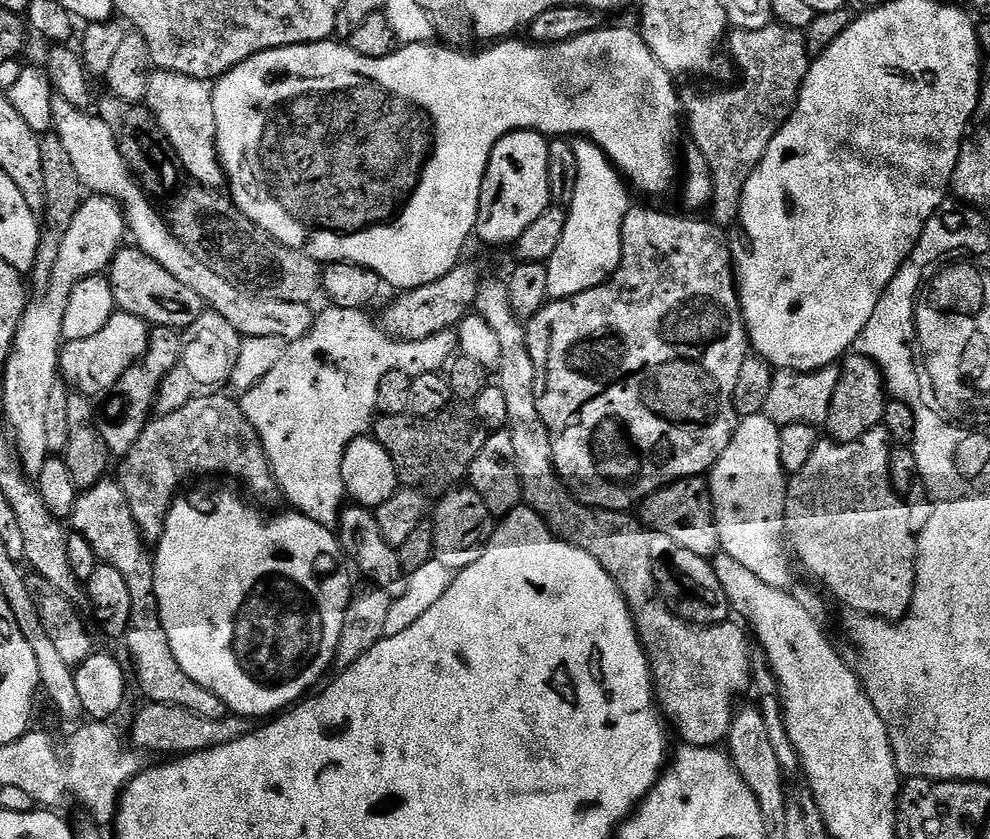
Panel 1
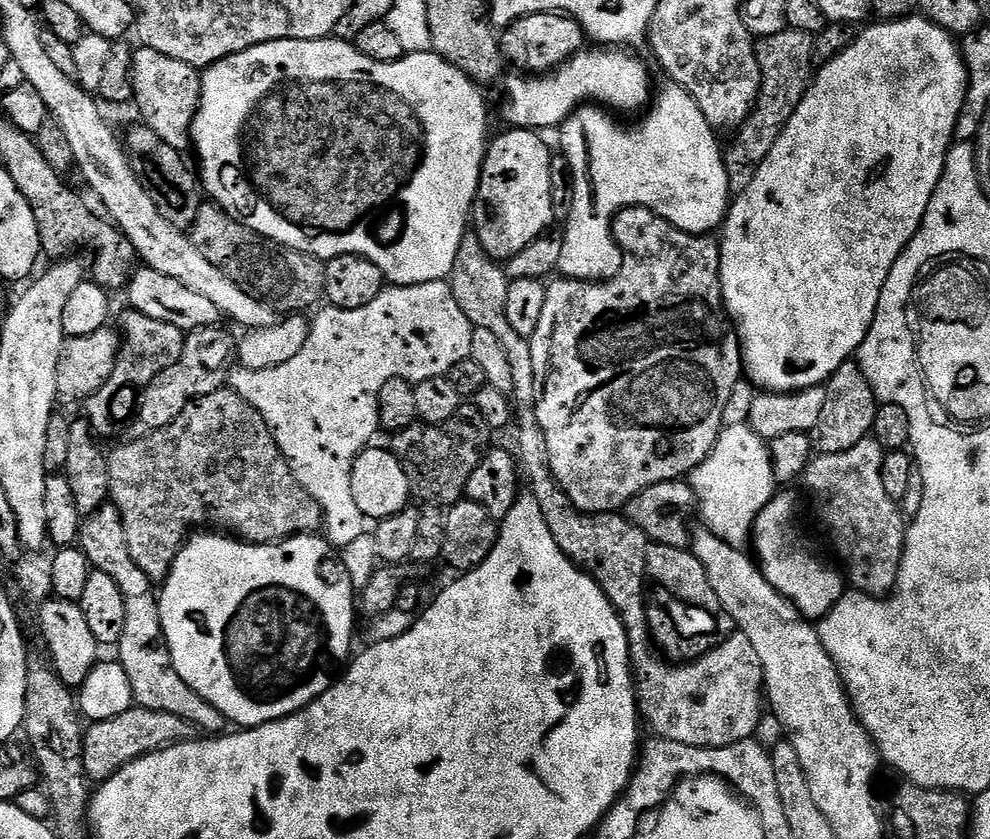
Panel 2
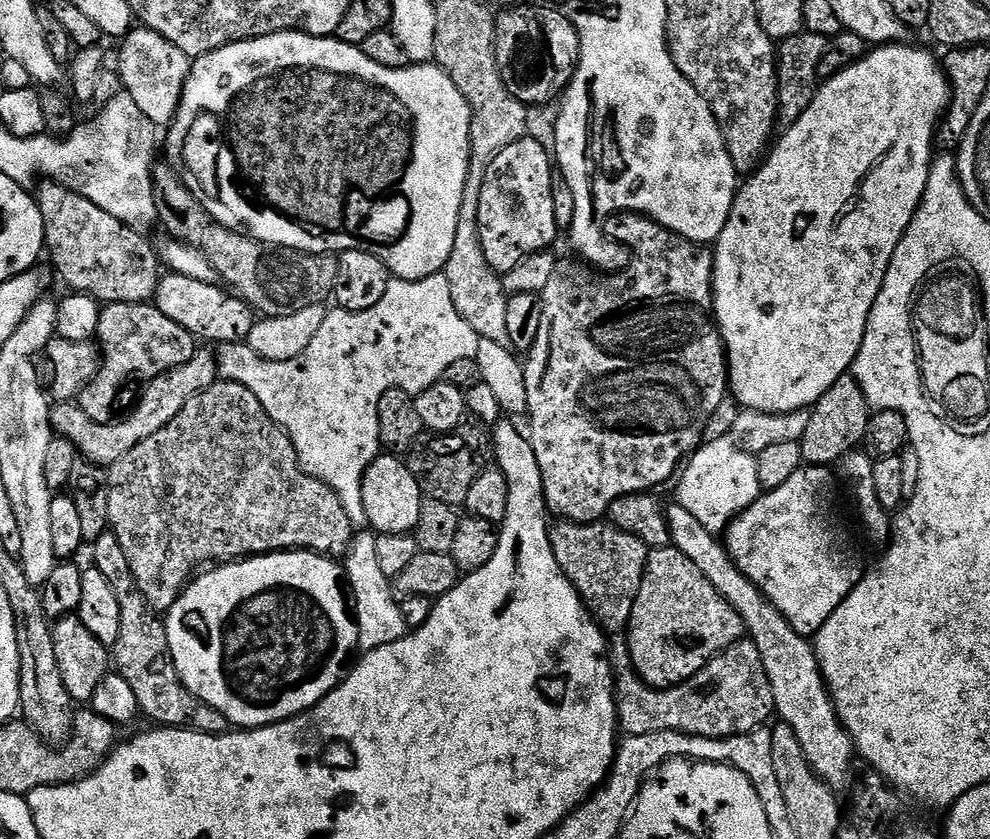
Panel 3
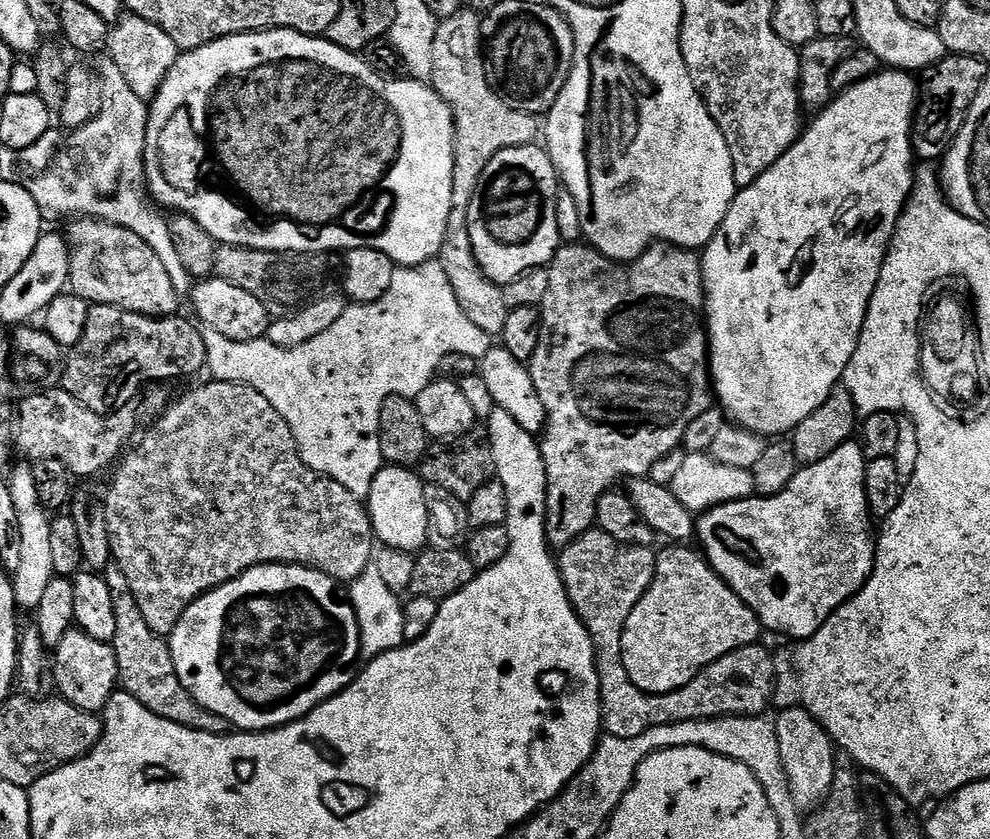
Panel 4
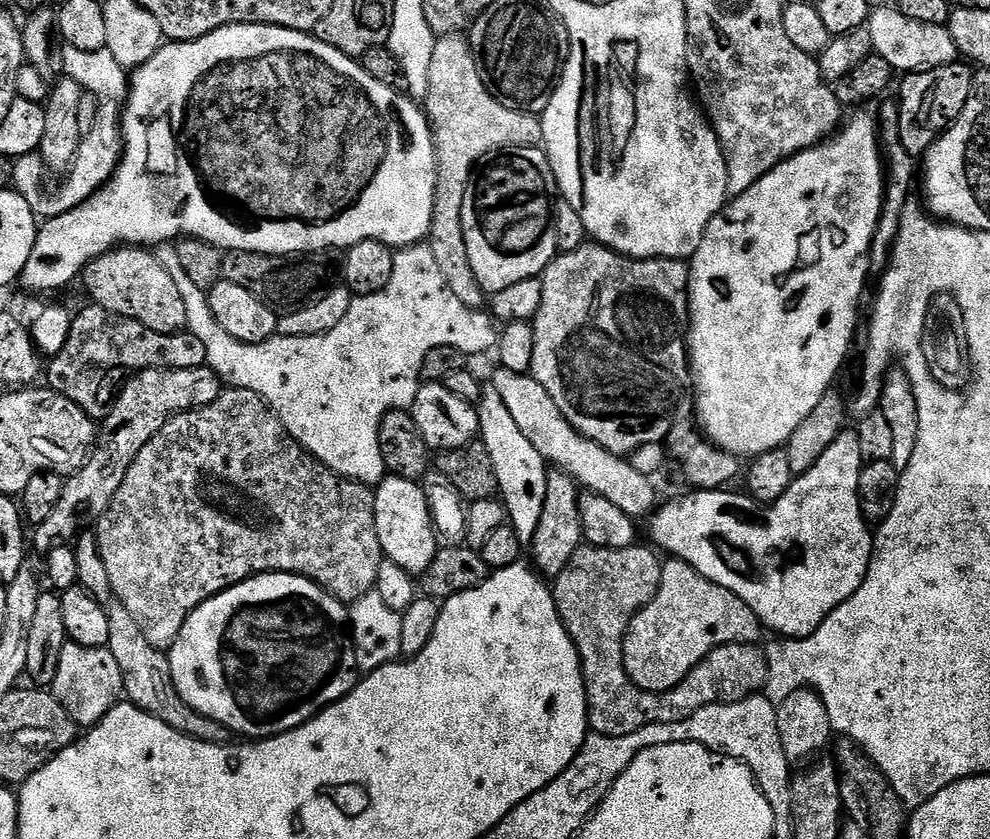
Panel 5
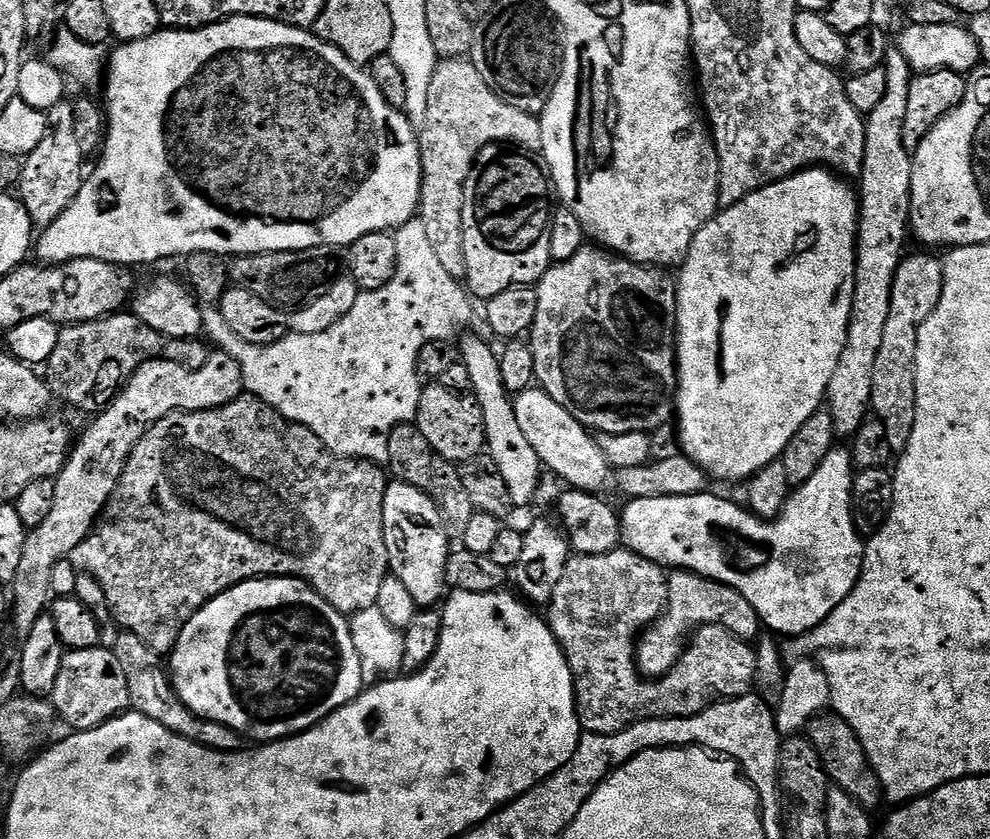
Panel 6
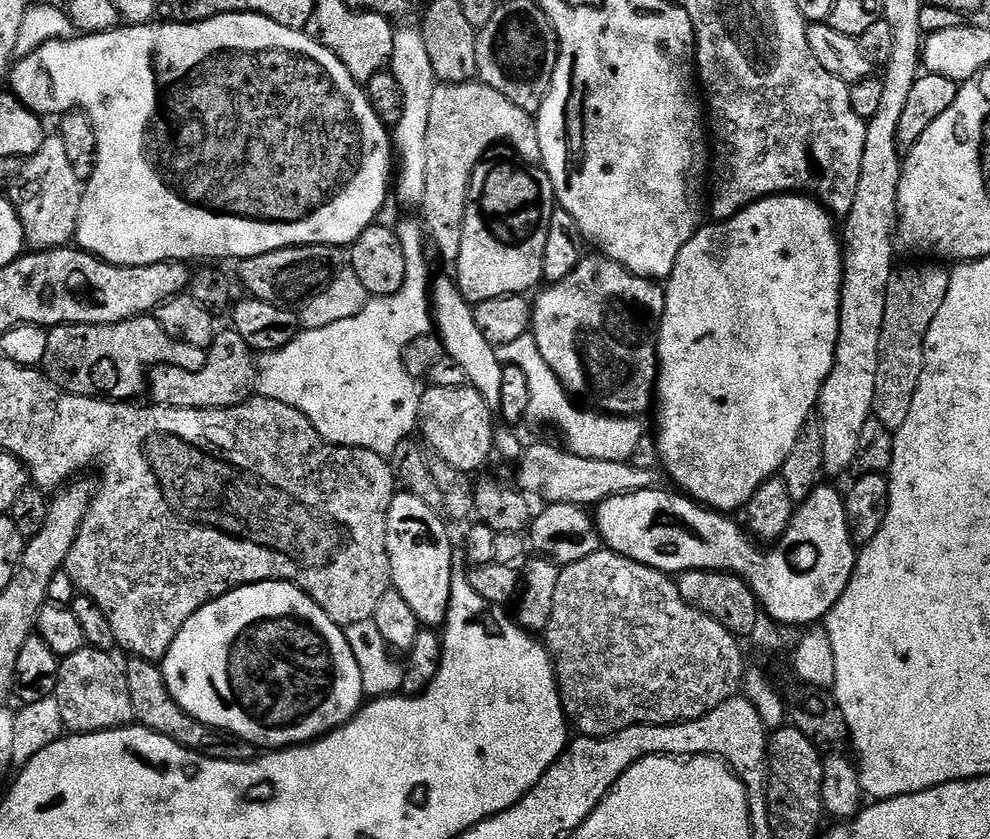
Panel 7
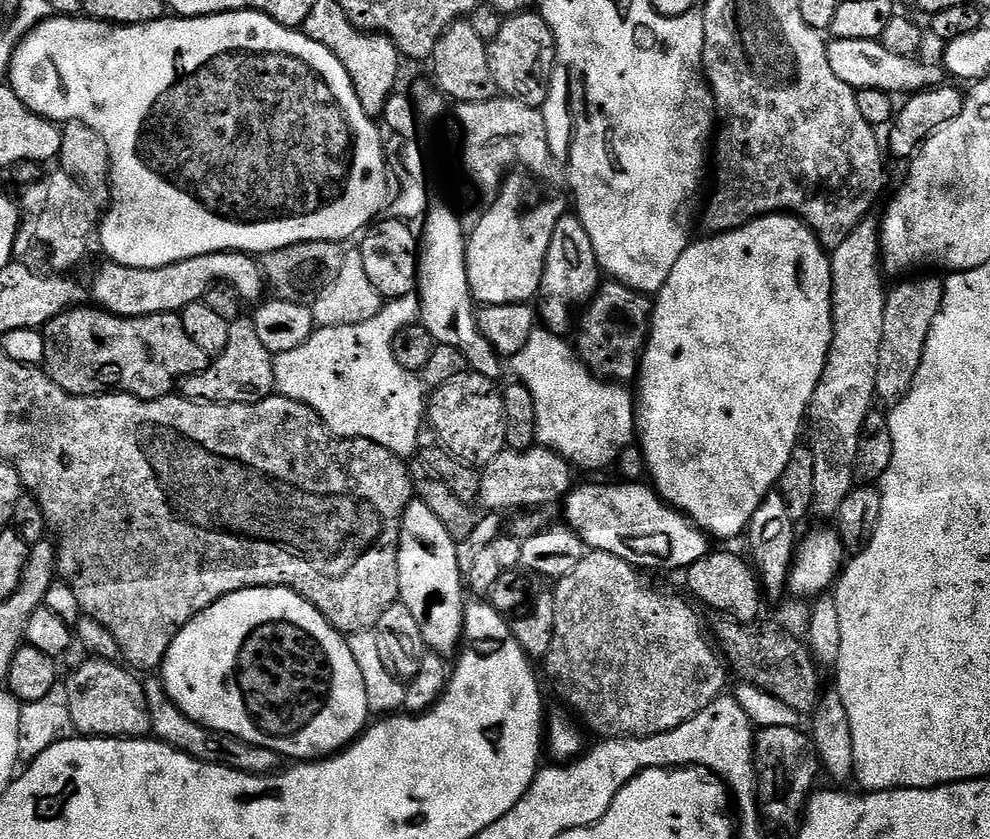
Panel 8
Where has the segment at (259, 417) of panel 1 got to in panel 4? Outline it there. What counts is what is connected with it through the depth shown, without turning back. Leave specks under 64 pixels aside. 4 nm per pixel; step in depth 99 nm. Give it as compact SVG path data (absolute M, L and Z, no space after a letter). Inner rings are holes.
M439 259L427 260L425 264L419 264L413 268L397 267L394 279L390 282L390 290L386 290L386 294L382 294L382 298L378 298L378 302L349 303L345 307L342 318L338 318L338 322L334 322L334 326L330 326L330 330L318 334L318 338L310 338L310 342L302 342L302 346L282 348L274 346L267 338L254 342L234 342L230 338L222 338L222 334L209 328L203 329L202 342L206 342L206 368L209 373L212 371L210 374L212 380L245 384L258 390L258 394L262 394L262 398L266 398L266 402L270 402L270 406L274 406L274 410L278 410L278 414L282 414L282 418L286 418L286 426L290 426L290 434L294 434L294 442L298 446L300 460L306 462L306 466L310 466L310 470L330 478L334 482L342 482L342 486L346 486L346 490L350 490L350 494L354 494L354 498L363 501L367 501L370 486L374 486L374 478L381 468L385 467L380 445L380 415L386 398L391 396L415 398L418 394L422 394L422 390L426 390L426 386L437 379L440 363L442 358L446 358L446 354L466 354L479 361L480 357L494 347L493 337L488 336L486 330L478 330L478 326L474 326L474 322L470 322L470 318L466 318L466 314L462 314L462 306L458 306L458 298L454 298L454 289L450 287L450 278L446 278L446 270L442 270Z

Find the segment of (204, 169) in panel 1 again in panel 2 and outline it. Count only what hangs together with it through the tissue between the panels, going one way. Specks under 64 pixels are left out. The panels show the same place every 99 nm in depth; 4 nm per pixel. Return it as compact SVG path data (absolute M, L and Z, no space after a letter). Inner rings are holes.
M137 47L132 54L132 94L134 108L140 111L139 119L162 142L184 150L192 142L192 123L200 105L201 73L197 69L186 66L186 62L178 62L178 58L166 58L158 50Z

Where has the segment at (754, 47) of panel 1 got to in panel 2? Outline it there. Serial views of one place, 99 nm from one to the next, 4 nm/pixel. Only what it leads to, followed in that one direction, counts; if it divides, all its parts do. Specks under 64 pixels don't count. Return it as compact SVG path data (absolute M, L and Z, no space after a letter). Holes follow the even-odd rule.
M787 27L778 34L763 37L757 43L756 57L762 74L762 86L756 99L756 106L740 128L735 129L732 141L727 141L724 148L724 165L728 175L729 193L738 194L754 182L754 174L762 162L766 162L766 154L774 150L774 142L782 134L782 130L794 118L794 110L808 93L814 79L814 37Z

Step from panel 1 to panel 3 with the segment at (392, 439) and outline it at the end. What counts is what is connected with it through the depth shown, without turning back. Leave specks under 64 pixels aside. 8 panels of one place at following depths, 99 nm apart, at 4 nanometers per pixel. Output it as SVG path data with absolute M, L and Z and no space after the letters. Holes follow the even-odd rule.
M465 422L452 432L425 434L417 438L414 446L406 453L410 474L418 482L420 491L429 500L462 506L470 486L494 460L494 445L489 425L479 422Z

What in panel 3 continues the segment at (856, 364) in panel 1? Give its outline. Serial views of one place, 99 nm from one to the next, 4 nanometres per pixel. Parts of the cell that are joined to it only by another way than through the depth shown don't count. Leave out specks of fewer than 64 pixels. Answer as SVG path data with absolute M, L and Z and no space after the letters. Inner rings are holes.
M849 374L838 378L826 394L811 409L810 423L806 426L806 434L800 439L800 449L805 465L832 466L843 461L850 452L857 451L866 438L866 426L874 411L873 405L866 402L866 394L862 394L862 386L855 376Z

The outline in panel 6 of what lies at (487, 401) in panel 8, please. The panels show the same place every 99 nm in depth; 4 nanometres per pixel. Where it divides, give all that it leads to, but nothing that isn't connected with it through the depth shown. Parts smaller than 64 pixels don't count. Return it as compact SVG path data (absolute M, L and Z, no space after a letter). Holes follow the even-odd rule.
M432 382L421 391L415 426L422 430L426 442L441 461L449 460L449 465L459 466L473 460L485 451L488 435L486 422L482 422L482 406L478 406L475 396L454 390L446 390L439 382Z

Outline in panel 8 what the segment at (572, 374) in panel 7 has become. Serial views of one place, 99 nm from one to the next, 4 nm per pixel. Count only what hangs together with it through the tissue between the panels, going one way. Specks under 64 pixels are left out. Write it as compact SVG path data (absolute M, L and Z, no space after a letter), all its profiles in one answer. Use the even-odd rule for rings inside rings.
M619 282L601 283L599 292L592 297L579 317L580 333L574 339L574 347L585 366L602 380L635 381L640 357L644 354L648 329L652 326L653 307L654 300L651 295Z

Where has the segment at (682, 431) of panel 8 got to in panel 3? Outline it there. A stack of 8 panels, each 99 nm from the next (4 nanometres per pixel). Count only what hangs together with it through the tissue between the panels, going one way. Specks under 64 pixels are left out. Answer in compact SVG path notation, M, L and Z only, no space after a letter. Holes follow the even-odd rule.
M912 42L873 47L868 55L854 62L854 66L821 83L814 102L806 106L806 114L802 114L794 126L786 129L784 137L775 141L760 167L745 179L748 180L745 184L743 181L739 185L730 218L726 218L726 226L714 245L716 261L712 271L712 295L716 322L720 325L720 336L728 353L730 392L741 409L762 410L766 413L802 412L817 404L822 394L826 394L826 390L838 382L838 378L849 375L866 334L870 310L878 298L878 290L882 290L890 258L894 258L894 250L898 250L898 242L902 242L922 202L922 194L926 194L936 143L936 125L948 109L950 96L948 76L944 73L941 61L937 57L935 60L926 49L915 48Z

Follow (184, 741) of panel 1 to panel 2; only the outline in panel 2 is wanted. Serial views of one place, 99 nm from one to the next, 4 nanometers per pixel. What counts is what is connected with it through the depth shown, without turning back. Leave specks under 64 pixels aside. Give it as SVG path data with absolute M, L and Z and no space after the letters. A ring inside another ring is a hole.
M134 706L126 714L105 716L89 723L84 730L84 775L92 782L109 780L122 766L142 758L151 752L191 740L194 729L191 724L175 714L162 714L162 710L146 710Z

